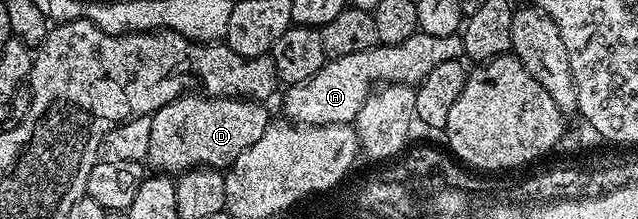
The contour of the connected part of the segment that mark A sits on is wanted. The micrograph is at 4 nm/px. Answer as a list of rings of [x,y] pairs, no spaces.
[[[419,31],[409,37],[409,41],[401,41],[397,45],[376,45],[373,49],[365,49],[361,53],[348,53],[345,57],[328,59],[317,74],[309,77],[309,81],[290,84],[284,90],[287,91],[283,95],[283,111],[287,114],[284,116],[290,122],[301,123],[304,127],[320,127],[334,123],[351,125],[354,124],[357,113],[361,113],[361,105],[365,105],[377,85],[417,85],[429,73],[429,69],[433,69],[433,65],[441,65],[441,61],[463,58],[462,34],[433,37],[429,33]]]

